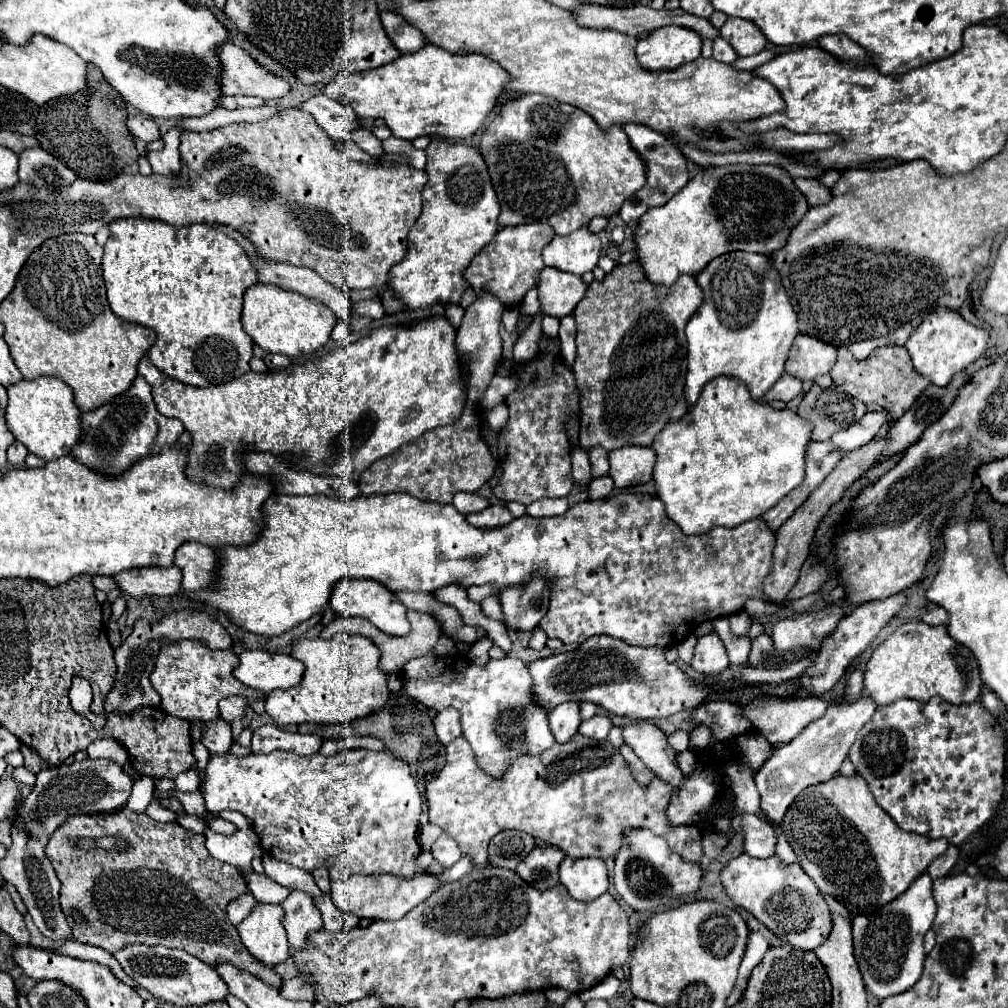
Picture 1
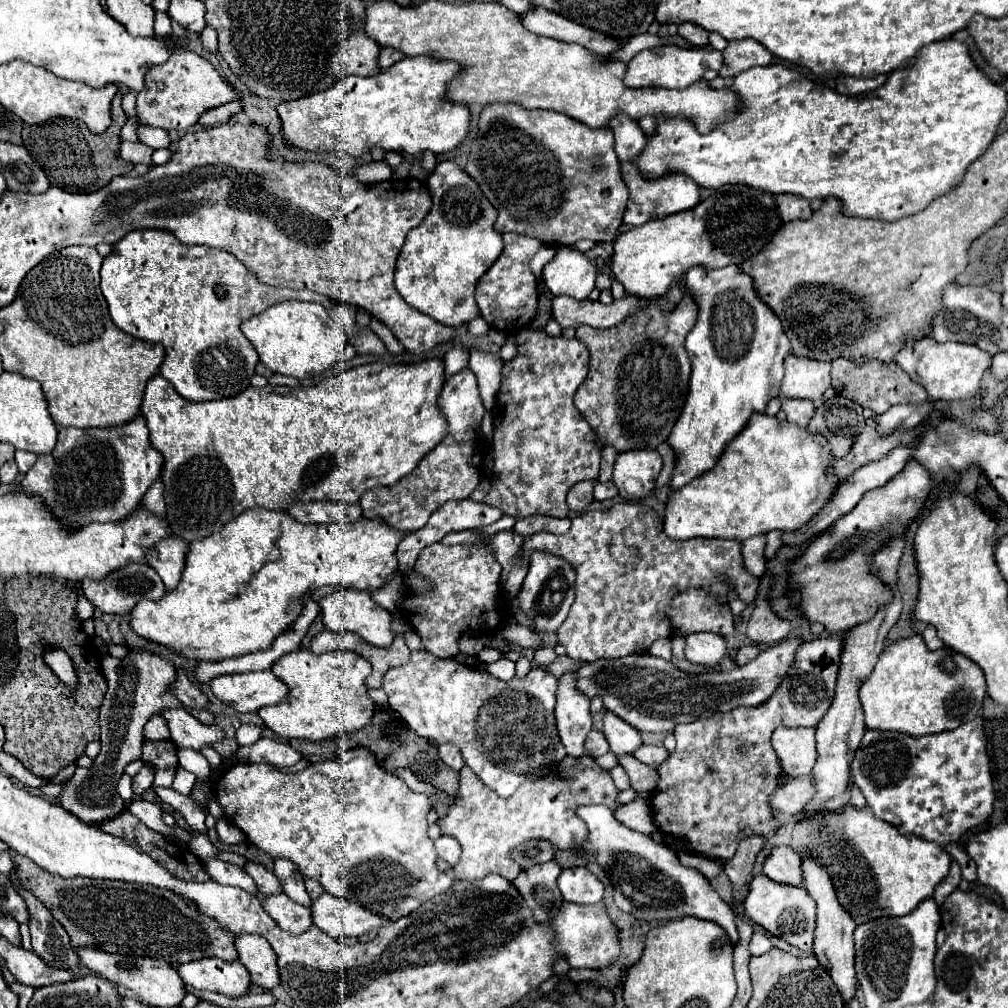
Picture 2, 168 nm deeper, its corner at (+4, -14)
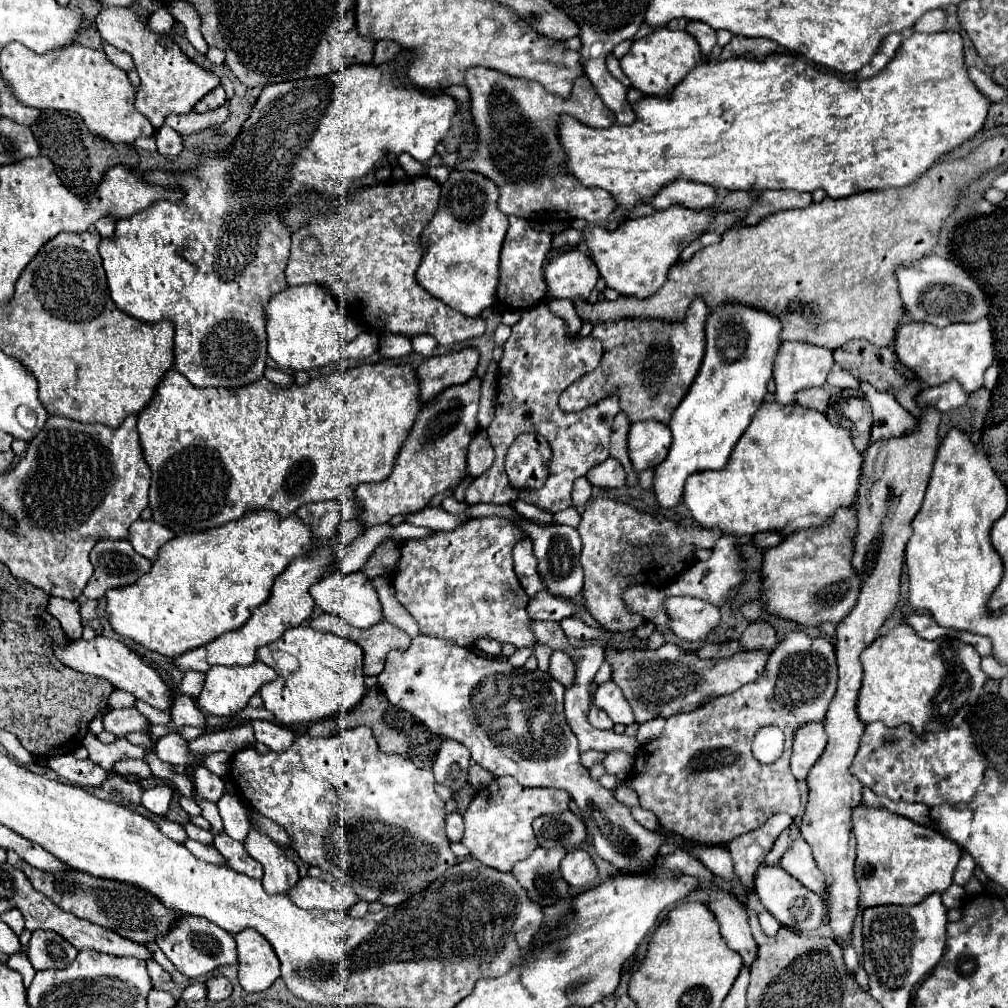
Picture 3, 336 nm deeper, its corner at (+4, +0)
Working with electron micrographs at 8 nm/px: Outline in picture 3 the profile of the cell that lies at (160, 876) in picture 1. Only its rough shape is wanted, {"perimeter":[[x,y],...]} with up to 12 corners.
{"perimeter":[[8,852],[58,908],[138,944],[180,916],[122,882],[42,874]]}

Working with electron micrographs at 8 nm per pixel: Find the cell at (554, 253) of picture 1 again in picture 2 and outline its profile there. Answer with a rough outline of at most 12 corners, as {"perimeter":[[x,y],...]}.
{"perimeter":[[558,246],[542,270],[554,296],[588,298],[594,264],[576,248]]}

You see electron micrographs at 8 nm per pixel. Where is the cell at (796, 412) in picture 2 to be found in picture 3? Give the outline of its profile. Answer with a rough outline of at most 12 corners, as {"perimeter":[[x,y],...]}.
{"perimeter":[[826,388],[802,390],[798,404],[826,412],[832,394]]}

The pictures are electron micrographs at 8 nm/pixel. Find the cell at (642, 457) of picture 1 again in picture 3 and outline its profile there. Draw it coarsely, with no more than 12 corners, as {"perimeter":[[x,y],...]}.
{"perimeter":[[656,420],[632,424],[628,452],[634,470],[666,458],[672,432]]}

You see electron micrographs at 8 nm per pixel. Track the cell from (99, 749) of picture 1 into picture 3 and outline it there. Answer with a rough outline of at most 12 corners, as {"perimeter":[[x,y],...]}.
{"perimeter":[[136,708],[112,710],[104,728],[120,738],[146,732],[148,720]]}

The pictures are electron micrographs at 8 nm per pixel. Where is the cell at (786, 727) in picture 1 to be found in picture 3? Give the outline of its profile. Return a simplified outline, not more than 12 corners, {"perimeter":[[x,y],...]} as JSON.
{"perimeter":[[822,722],[798,730],[792,774],[804,780],[828,744]]}

